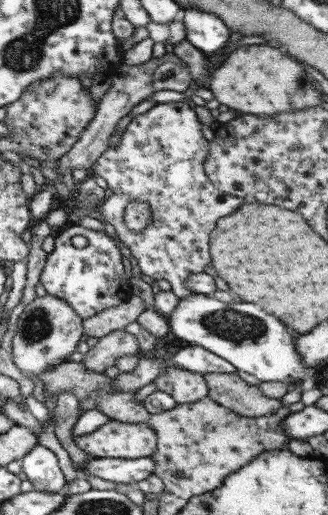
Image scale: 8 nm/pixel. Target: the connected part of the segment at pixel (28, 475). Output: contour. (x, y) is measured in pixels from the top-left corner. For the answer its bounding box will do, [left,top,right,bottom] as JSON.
[20,444,66,492]

